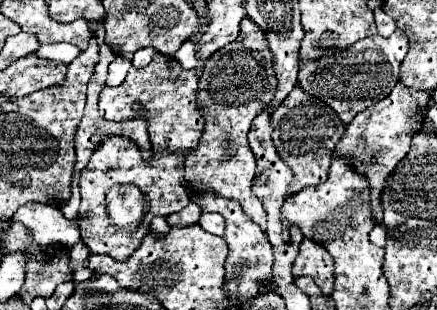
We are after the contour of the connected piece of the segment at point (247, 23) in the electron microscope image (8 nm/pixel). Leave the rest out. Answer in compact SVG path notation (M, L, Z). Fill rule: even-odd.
M245 16L241 20L241 32L239 32L237 40L231 42L229 46L225 46L225 50L217 50L217 54L213 54L213 58L209 58L209 62L205 62L205 66L203 66L203 72L199 76L197 106L205 118L205 128L203 128L199 146L195 146L185 156L185 182L189 184L193 194L217 194L217 196L239 202L241 208L245 210L245 214L253 222L257 222L263 230L265 230L267 214L265 214L261 202L257 198L253 198L253 194L251 194L251 182L255 176L255 156L249 150L247 132L249 132L253 118L257 114L261 114L261 110L265 110L265 106L269 106L269 102L273 102L273 94L277 90L277 78L269 70L273 70L273 54L269 50L269 42L265 42L265 32L251 18Z

